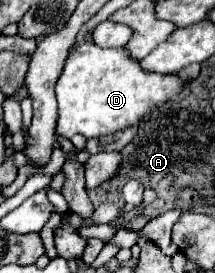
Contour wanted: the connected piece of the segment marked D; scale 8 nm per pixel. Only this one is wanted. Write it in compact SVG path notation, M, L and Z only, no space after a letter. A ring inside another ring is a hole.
M86 42L70 50L64 70L56 82L56 100L58 100L58 122L56 122L56 136L72 138L74 134L82 134L84 138L98 138L104 134L112 134L124 130L132 124L138 124L144 116L152 112L152 108L162 108L166 102L174 100L188 84L180 80L176 74L154 74L140 68L136 60L128 56L124 48L110 48L104 50L94 42Z

